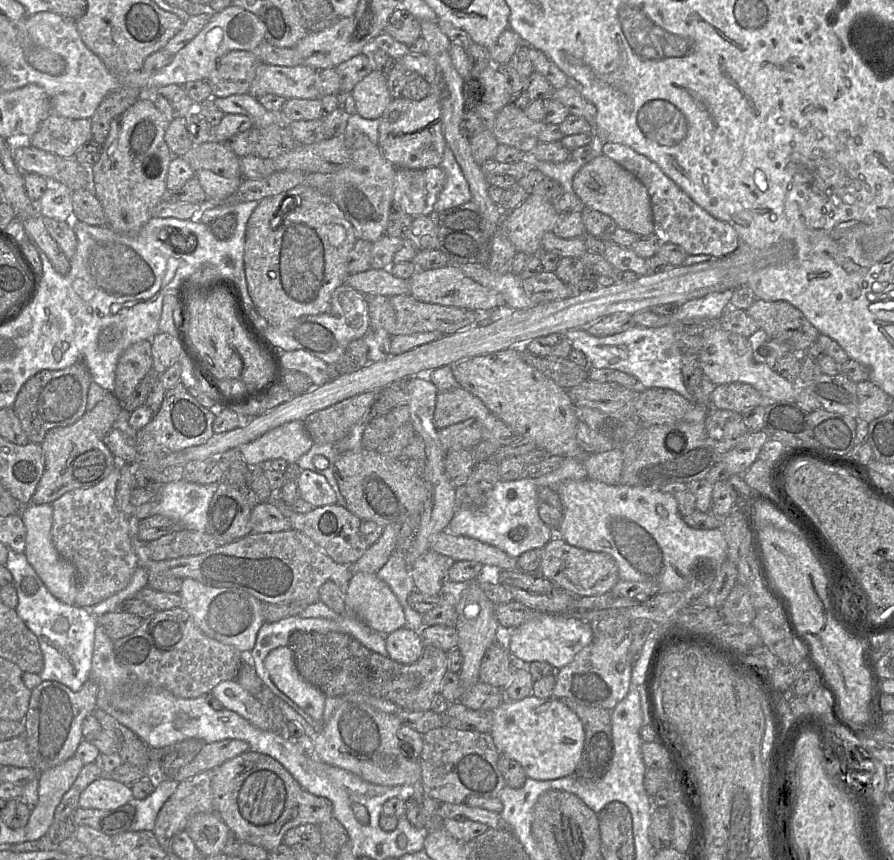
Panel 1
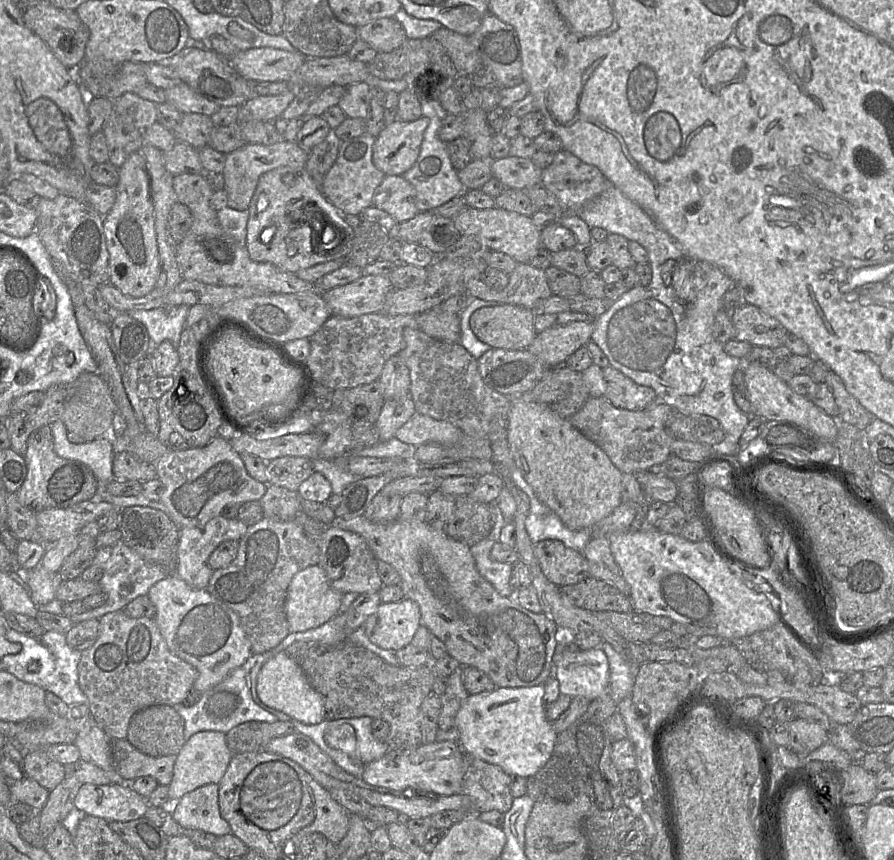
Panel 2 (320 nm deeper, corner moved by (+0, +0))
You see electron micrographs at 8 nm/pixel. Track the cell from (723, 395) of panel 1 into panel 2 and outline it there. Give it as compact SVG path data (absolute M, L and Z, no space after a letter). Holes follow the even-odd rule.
M604 397L589 398L583 407L569 418L571 424L599 446L622 473L637 474L655 470L671 455L673 438L666 430L669 416L676 411L663 402L646 409L631 411L613 406Z

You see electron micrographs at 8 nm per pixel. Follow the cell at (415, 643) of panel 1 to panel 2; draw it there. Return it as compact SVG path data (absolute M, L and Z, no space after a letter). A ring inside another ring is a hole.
M408 598L397 603L381 603L364 622L367 638L384 650L398 651L411 644L421 625L421 611Z

